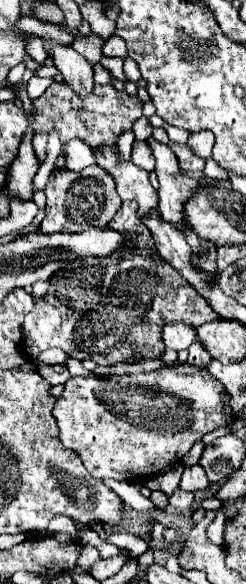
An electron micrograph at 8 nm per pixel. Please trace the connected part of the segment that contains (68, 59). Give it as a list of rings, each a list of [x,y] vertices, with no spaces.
[[[52,46],[48,50],[48,56],[54,60],[54,66],[62,72],[64,82],[74,88],[74,92],[80,92],[80,96],[86,96],[94,88],[92,80],[92,66],[84,56],[80,56],[70,46]]]

